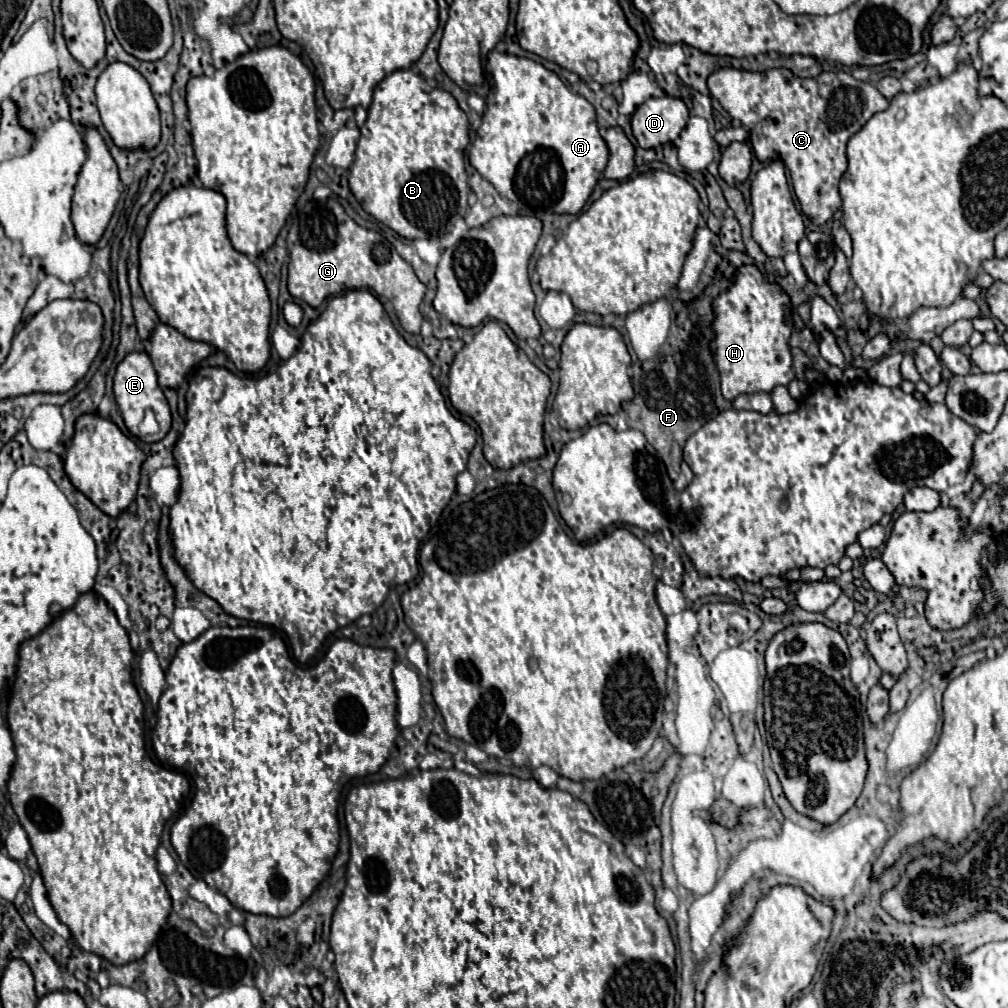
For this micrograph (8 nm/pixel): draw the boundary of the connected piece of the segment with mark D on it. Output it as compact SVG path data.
M648 98L632 114L632 134L642 148L656 148L676 140L688 122L688 108L680 98Z

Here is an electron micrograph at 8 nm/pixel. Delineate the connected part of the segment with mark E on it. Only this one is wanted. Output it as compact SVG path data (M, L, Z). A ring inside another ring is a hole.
M130 352L116 368L116 374L114 374L114 400L120 408L120 414L124 418L124 424L126 428L138 436L138 424L142 422L144 418L144 412L150 408L154 414L156 414L156 420L160 424L160 432L150 436L150 440L146 442L158 442L166 436L166 432L170 430L170 422L172 422L172 416L170 416L170 408L168 408L168 400L162 392L162 388L158 386L156 382L156 372L154 372L154 366L152 366L152 360L148 358L146 352Z

